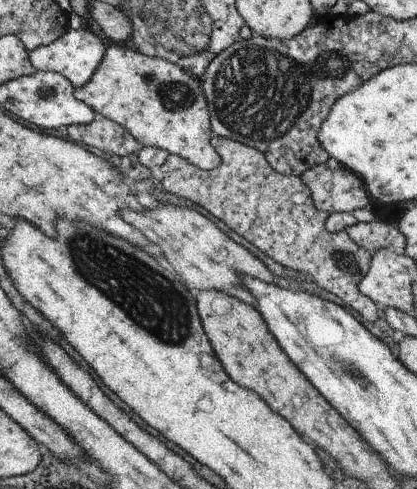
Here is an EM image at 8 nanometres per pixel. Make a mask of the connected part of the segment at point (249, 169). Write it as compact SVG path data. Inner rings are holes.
M214 136L211 144L220 156L221 164L209 172L169 154L162 166L164 190L201 206L272 260L304 273L318 286L338 296L366 321L376 322L376 303L358 289L368 273L371 253L357 246L345 230L336 233L326 230L329 214L314 207L310 188L300 177L276 172L262 152L239 141Z

